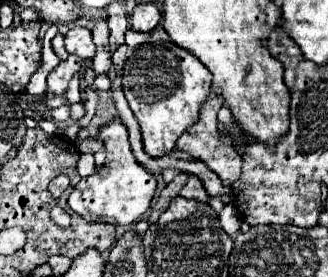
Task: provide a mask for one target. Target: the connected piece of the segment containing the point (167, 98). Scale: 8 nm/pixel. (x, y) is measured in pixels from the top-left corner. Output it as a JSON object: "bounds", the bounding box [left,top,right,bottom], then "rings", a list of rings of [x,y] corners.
{"bounds":[122,43,212,157],"rings":[[[174,43],[140,45],[124,65],[122,89],[128,105],[138,119],[142,143],[150,157],[162,157],[176,147],[178,137],[198,123],[200,109],[208,99],[212,73],[186,49]]]}

